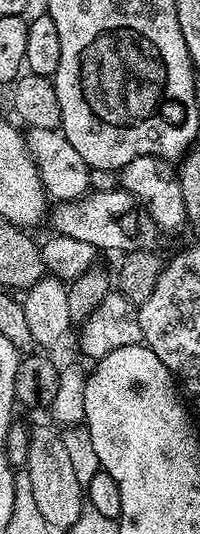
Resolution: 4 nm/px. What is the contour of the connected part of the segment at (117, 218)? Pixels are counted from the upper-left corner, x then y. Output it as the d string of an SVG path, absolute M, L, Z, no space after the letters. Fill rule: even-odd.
M126 190L92 191L83 199L60 201L51 208L51 230L58 235L69 235L77 241L87 241L94 245L97 252L120 251L151 251L157 245L156 222L148 216L147 210L137 203L134 196Z

